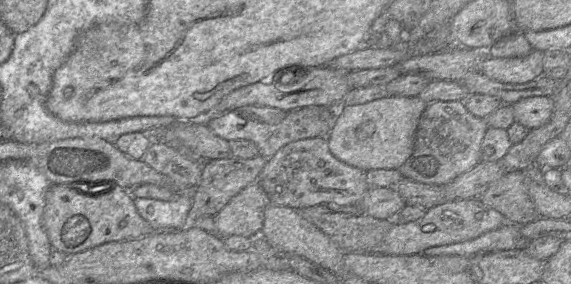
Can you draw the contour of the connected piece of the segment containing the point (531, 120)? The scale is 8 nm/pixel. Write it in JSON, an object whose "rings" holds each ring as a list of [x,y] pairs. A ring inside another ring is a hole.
{"rings":[[[532,96],[512,104],[514,121],[529,130],[538,128],[549,121],[554,110],[552,96]]]}

